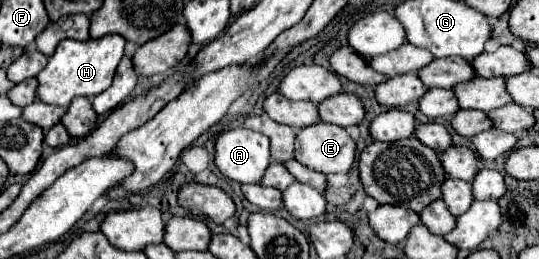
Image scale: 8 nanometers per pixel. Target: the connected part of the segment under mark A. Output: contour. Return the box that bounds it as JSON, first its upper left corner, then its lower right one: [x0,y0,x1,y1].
[215,127,269,183]

